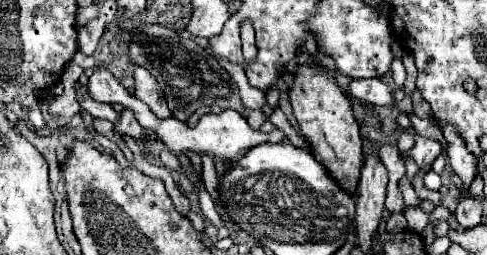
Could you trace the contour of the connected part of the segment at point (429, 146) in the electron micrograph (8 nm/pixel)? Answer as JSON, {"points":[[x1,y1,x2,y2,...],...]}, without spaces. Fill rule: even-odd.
{"points":[[415,134,415,146,413,146,411,150,403,152,401,156,407,156,407,158,415,160,415,164,419,166,419,174,425,176,425,174,431,170,431,164,435,162,435,158,437,158,441,152,443,152,441,142]]}

